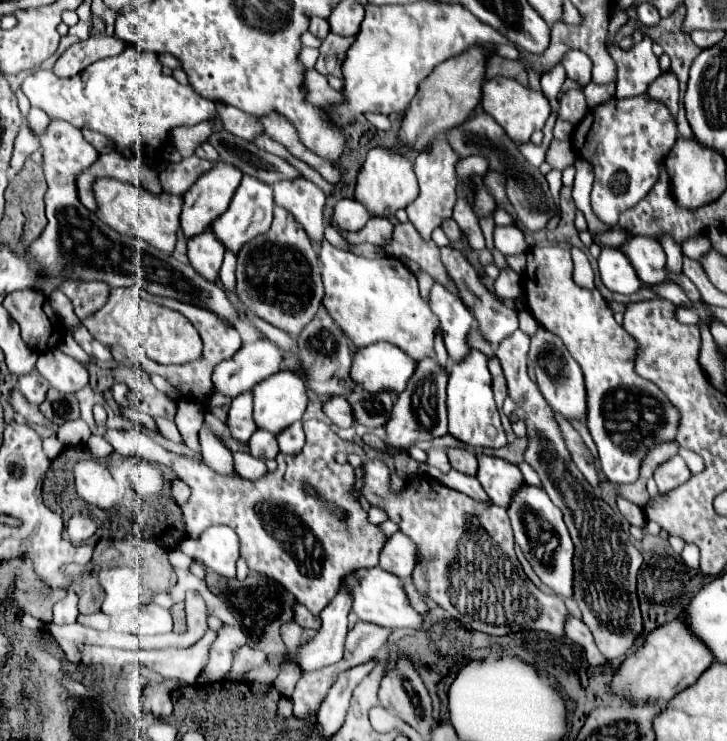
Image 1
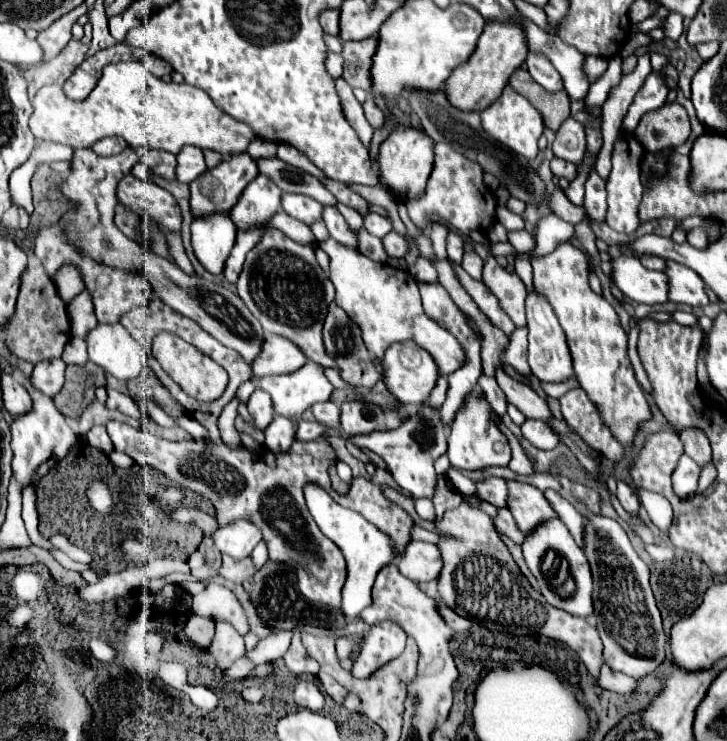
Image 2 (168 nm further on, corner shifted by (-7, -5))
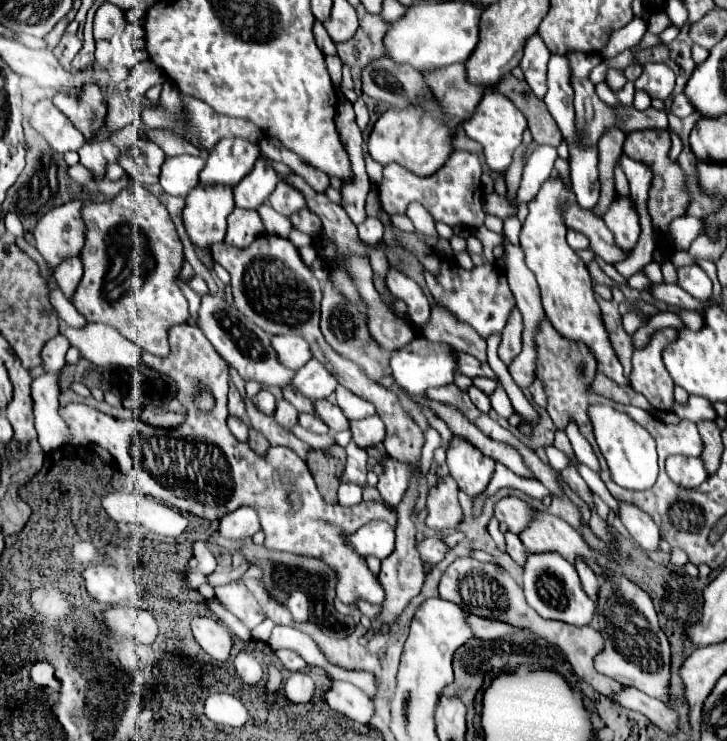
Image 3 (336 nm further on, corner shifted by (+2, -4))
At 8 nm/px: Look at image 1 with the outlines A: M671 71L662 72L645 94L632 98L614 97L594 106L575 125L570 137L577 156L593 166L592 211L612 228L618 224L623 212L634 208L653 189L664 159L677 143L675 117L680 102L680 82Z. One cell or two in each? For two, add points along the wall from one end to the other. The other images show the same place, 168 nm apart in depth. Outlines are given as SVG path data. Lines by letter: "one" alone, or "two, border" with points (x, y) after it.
A: two, border (645, 93), (654, 99), (662, 101), (674, 117)

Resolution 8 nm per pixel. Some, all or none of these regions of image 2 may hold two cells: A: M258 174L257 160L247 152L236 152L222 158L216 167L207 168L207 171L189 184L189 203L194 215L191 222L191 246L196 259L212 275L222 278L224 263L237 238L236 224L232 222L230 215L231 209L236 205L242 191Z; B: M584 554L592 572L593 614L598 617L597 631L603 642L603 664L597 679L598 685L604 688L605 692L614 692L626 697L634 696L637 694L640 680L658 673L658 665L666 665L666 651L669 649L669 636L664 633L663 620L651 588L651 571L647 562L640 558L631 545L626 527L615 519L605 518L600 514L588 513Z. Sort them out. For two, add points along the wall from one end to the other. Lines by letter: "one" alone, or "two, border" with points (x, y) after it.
A: two, border (230, 211), (218, 210), (194, 216)
B: two, border (603, 664), (628, 674), (638, 682)

